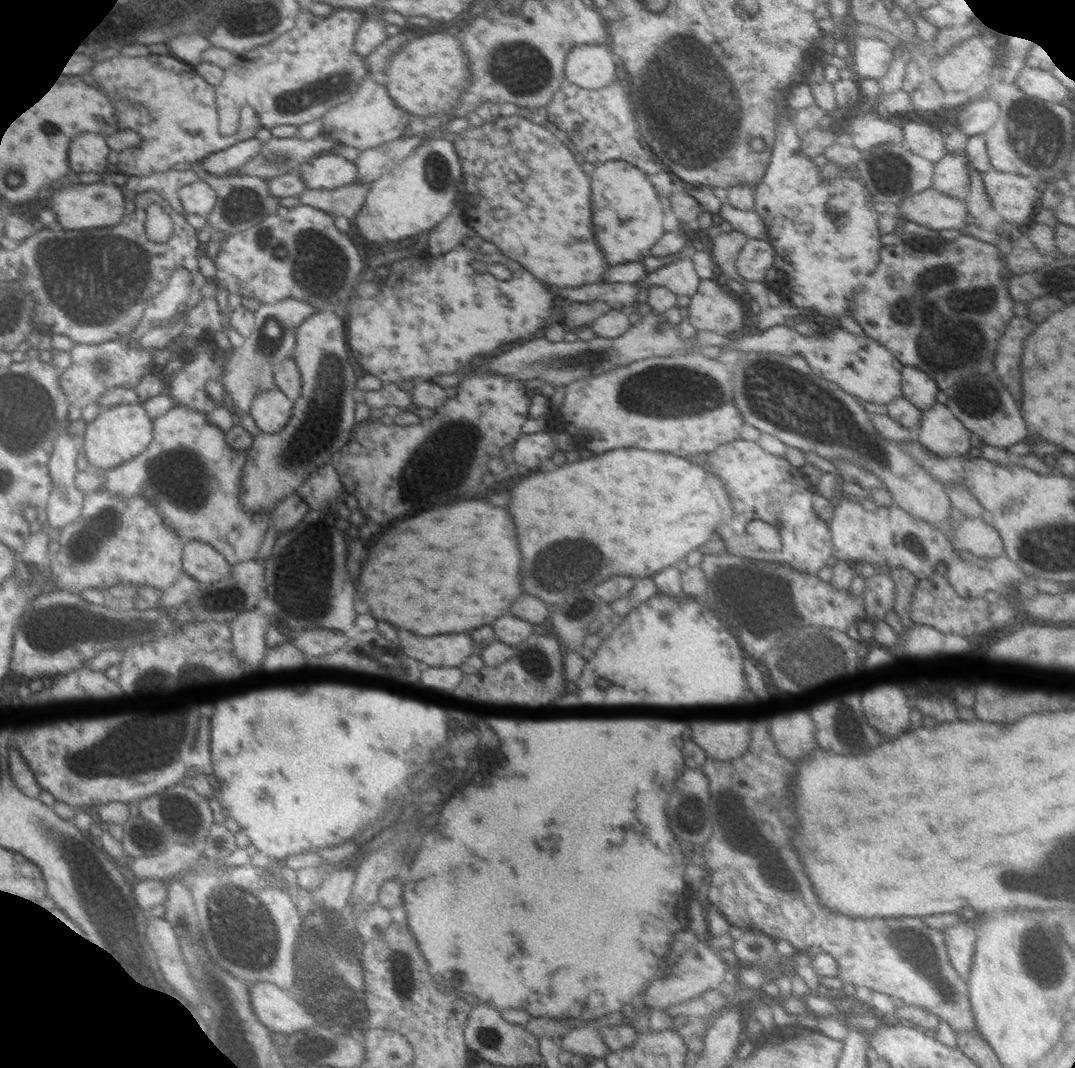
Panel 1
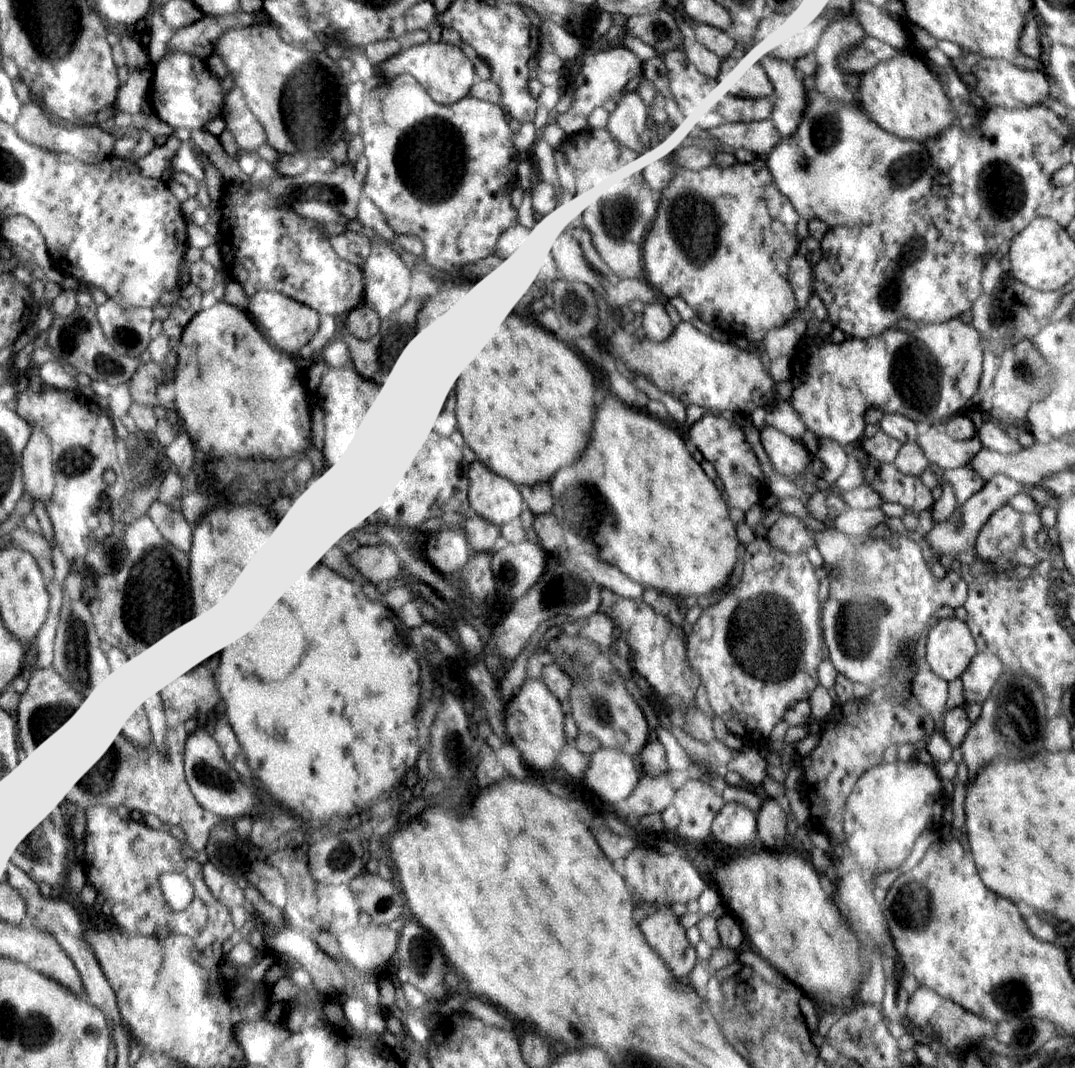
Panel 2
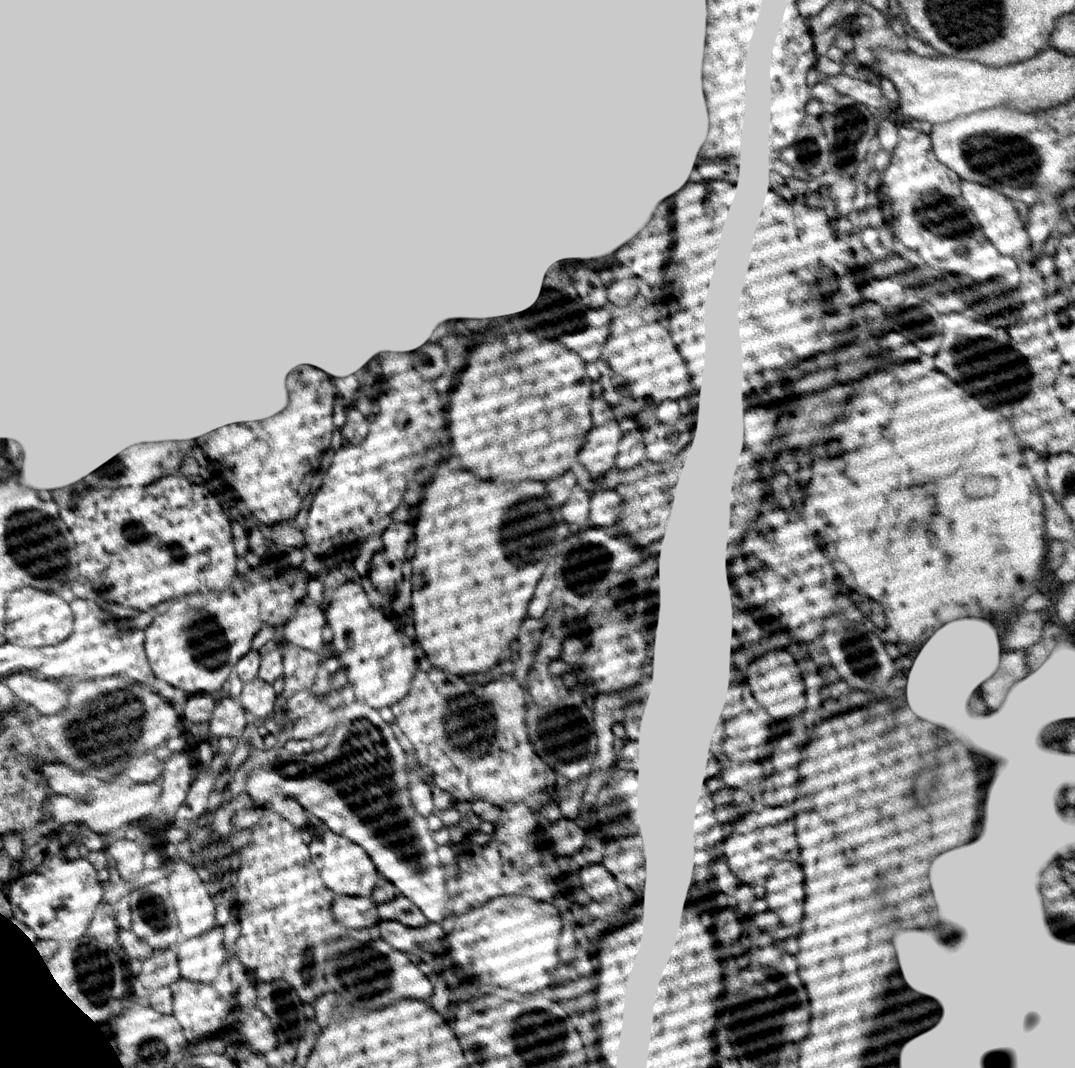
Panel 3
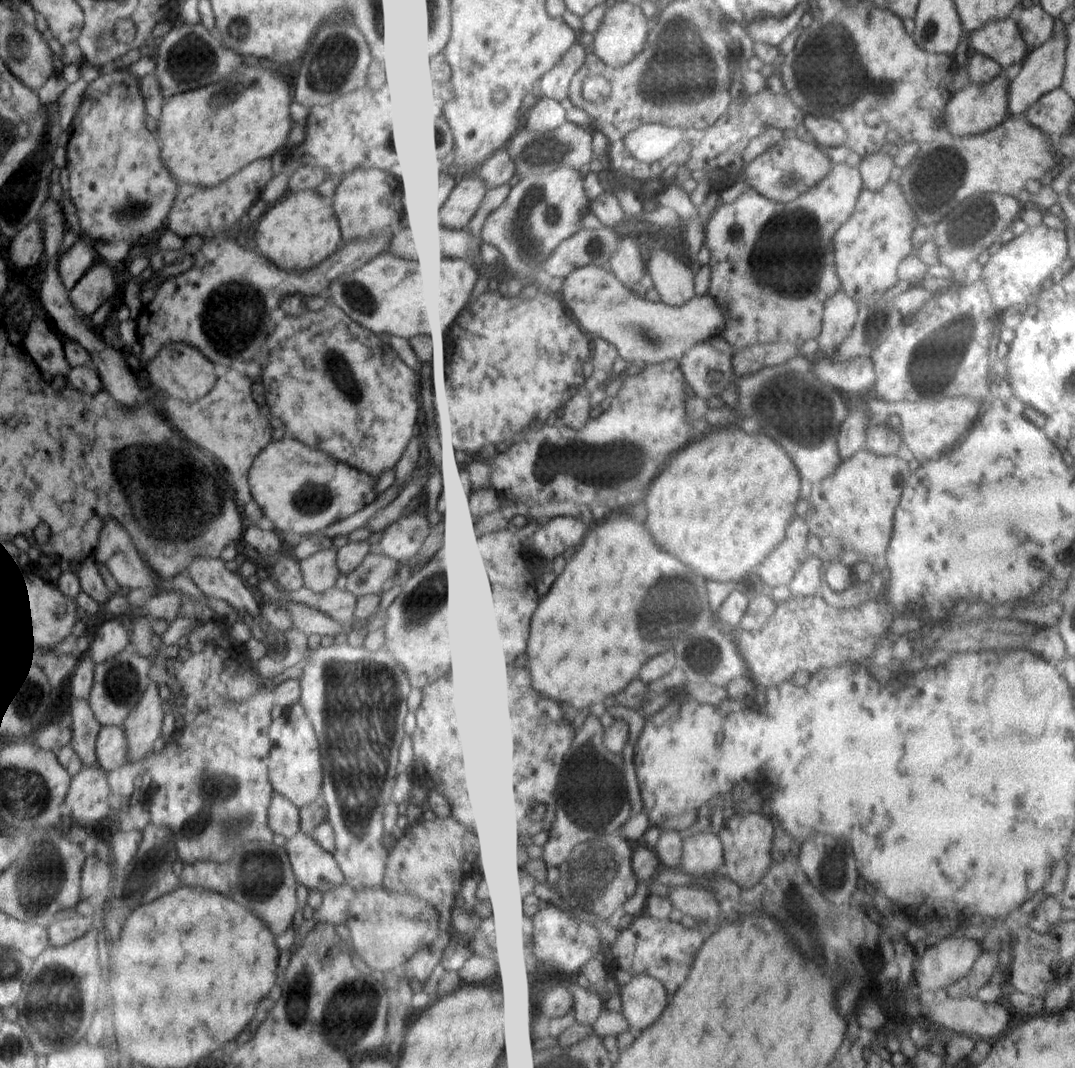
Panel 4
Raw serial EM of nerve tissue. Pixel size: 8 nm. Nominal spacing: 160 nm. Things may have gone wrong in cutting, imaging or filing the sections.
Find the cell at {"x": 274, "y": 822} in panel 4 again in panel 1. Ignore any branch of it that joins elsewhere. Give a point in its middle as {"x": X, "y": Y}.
{"x": 921, "y": 393}

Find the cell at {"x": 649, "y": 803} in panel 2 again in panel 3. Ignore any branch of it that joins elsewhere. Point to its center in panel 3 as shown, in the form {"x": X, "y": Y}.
{"x": 740, "y": 775}

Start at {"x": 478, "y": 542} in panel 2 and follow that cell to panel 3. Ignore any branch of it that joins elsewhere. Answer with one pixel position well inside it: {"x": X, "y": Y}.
{"x": 632, "y": 453}

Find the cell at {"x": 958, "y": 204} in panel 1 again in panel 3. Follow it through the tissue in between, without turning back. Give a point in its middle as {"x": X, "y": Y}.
{"x": 195, "y": 909}

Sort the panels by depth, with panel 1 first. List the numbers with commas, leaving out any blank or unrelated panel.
1, 4, 3, 2

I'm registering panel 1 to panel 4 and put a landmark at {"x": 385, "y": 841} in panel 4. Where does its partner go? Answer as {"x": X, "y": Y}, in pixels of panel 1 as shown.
{"x": 879, "y": 478}

